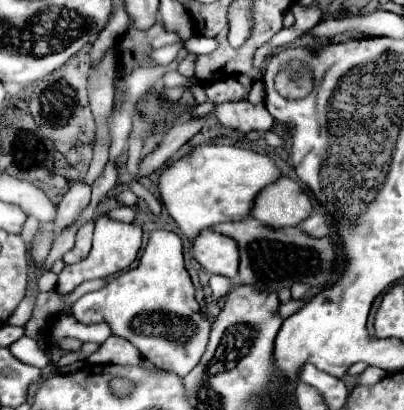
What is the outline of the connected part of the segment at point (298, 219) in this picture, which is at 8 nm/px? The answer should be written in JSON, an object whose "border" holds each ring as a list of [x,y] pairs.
{"border":[[[281,176],[277,184],[271,184],[257,196],[253,218],[273,228],[299,226],[313,212],[311,196],[301,188],[299,182]]]}

